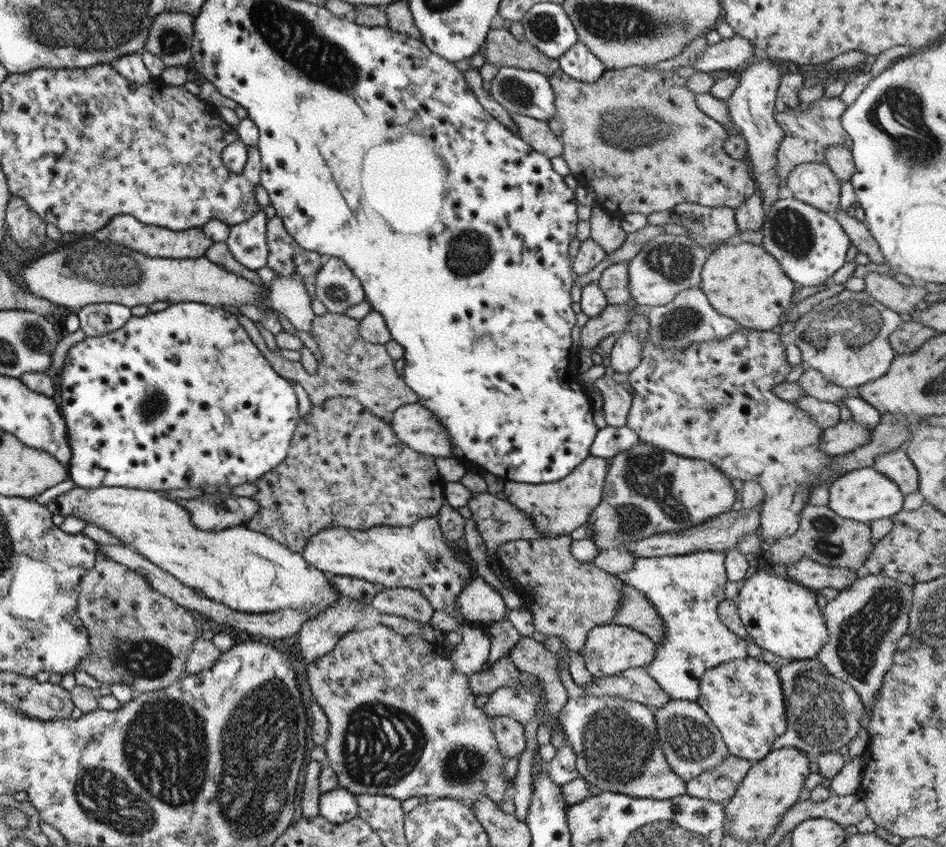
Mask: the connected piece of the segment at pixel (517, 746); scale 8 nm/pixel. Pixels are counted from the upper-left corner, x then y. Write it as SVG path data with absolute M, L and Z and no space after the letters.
M506 715L495 716L490 721L503 755L507 760L519 758L526 746L524 725Z

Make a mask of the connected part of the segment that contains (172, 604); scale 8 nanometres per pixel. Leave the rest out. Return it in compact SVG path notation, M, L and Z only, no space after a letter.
M98 557L95 565L80 579L78 594L75 614L88 631L90 645L88 656L82 660L81 669L84 672L99 683L127 684L137 694L166 688L186 676L188 653L192 643L200 638L197 633L200 625L196 613L156 591L139 572L101 557Z

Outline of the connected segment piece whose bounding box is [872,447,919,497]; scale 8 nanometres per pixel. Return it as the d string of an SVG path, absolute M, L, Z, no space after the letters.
M903 447L876 457L872 467L893 480L904 497L919 490L919 472Z

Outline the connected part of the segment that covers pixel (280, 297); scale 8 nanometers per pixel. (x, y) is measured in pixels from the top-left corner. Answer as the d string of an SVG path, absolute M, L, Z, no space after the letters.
M299 274L276 276L269 286L269 306L284 314L297 330L310 333L317 315L312 311L312 299L304 287L306 280Z

